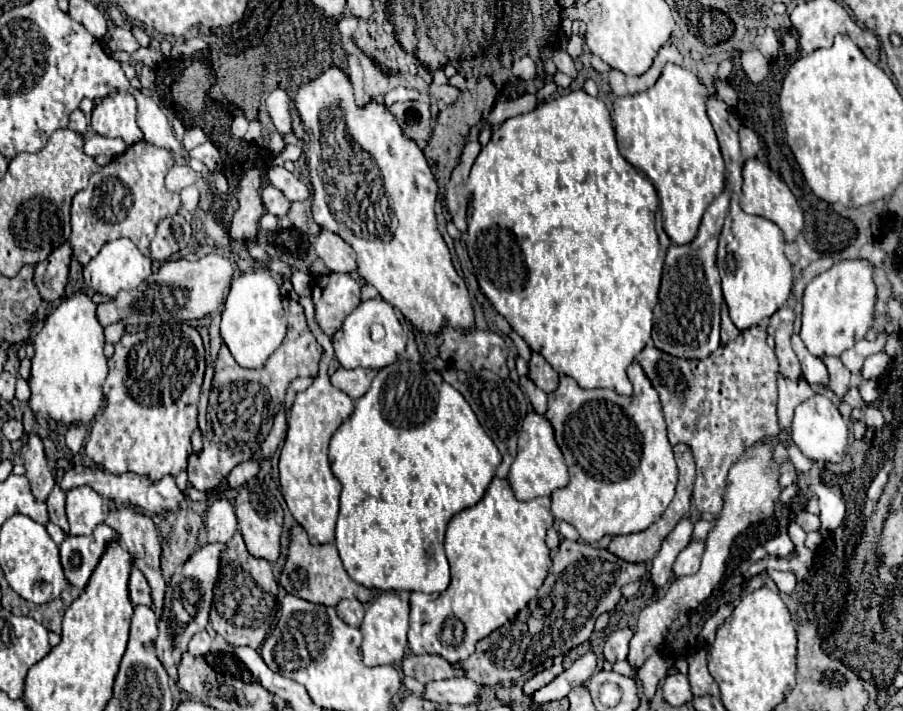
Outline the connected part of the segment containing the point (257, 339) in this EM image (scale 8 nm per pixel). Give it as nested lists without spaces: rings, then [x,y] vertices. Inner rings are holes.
[[[246,272],[232,282],[222,312],[220,334],[236,362],[244,368],[260,368],[266,362],[266,358],[282,344],[286,336],[286,316],[278,284],[272,280],[270,272]]]

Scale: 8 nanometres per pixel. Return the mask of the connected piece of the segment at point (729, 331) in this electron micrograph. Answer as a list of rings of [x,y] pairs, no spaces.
[[[722,302],[722,306],[720,306],[720,314],[722,314],[722,316],[720,316],[720,318],[722,318],[722,344],[728,344],[730,340],[734,340],[734,338],[740,334],[740,330],[732,324],[724,302]]]

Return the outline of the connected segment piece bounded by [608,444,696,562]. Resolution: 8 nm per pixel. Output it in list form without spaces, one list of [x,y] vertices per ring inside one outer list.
[[[678,444],[674,448],[674,458],[676,458],[676,464],[678,464],[678,486],[676,486],[676,496],[674,500],[670,502],[668,510],[664,510],[664,514],[660,516],[660,520],[656,520],[648,530],[642,530],[642,532],[636,532],[636,534],[628,534],[628,536],[614,536],[608,550],[612,554],[616,554],[618,558],[624,558],[626,562],[652,562],[652,558],[660,552],[660,546],[664,542],[664,538],[674,530],[674,526],[686,516],[686,512],[690,510],[690,498],[692,498],[692,486],[694,486],[694,474],[696,474],[696,468],[694,468],[694,458],[692,458],[692,452],[686,444]]]

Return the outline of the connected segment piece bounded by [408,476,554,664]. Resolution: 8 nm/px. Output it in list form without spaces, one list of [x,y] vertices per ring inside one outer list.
[[[494,476],[484,498],[458,512],[446,530],[446,556],[450,562],[452,582],[442,594],[412,592],[410,596],[410,630],[408,646],[414,654],[438,654],[448,662],[462,662],[476,650],[476,642],[486,638],[496,628],[510,622],[528,602],[536,596],[538,588],[544,584],[548,570],[552,566],[550,550],[544,542],[546,530],[552,526],[550,498],[534,498],[530,502],[518,502],[504,478]]]

